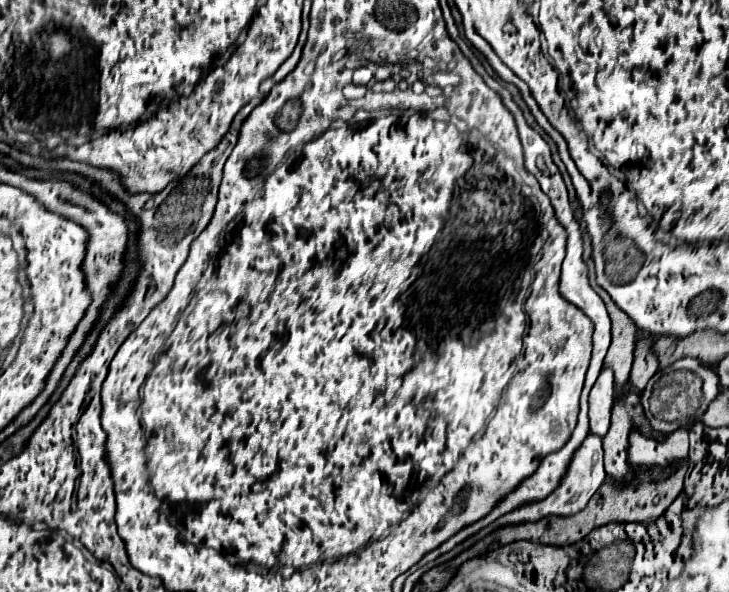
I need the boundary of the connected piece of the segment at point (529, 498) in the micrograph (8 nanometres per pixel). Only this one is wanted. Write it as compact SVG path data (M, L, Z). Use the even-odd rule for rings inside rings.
M580 414L576 430L572 432L570 440L558 450L552 452L550 456L546 456L540 464L540 468L534 472L534 476L526 478L516 492L508 494L506 500L500 502L500 516L520 508L522 504L530 504L536 500L544 500L544 496L550 496L556 490L556 484L560 484L560 480L564 478L564 472L568 470L568 464L572 462L572 456L576 452L576 448L580 448L580 444L584 442L584 438L590 434L590 430L584 430L584 414Z

